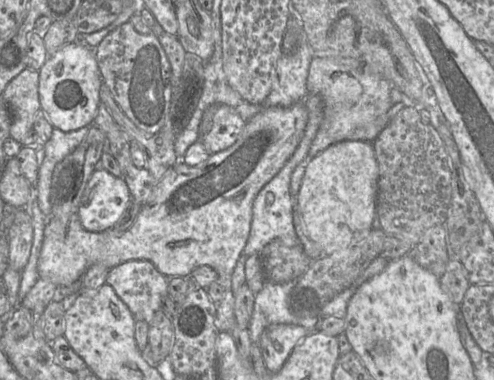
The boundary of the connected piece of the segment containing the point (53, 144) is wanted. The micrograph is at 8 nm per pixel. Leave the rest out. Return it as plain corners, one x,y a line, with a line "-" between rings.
53,127
51,137
43,144
44,156
37,179
37,202
45,216
51,211
50,187
53,170
58,162
70,154
86,137
89,127
64,132

